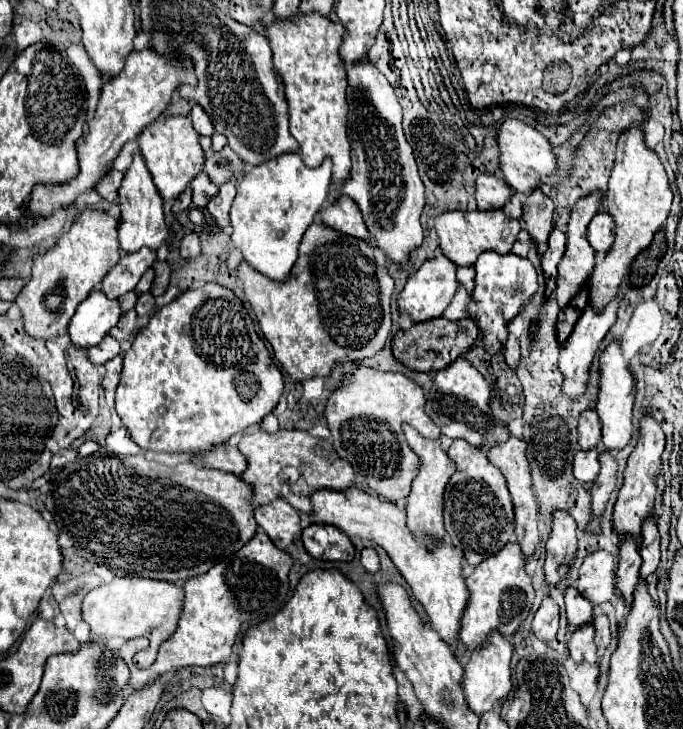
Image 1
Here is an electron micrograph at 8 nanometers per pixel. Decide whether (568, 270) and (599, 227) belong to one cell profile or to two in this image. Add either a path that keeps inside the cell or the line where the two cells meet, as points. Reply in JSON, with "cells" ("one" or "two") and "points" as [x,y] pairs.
{"cells":"two","points":[[595,252],[592,246],[590,246],[590,242],[588,242],[587,229],[588,224],[590,224],[592,218],[598,212]]}

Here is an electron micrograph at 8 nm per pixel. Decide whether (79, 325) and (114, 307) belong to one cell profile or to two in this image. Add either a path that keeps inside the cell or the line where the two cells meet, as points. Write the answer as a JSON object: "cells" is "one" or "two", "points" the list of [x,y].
{"cells":"one","points":[[94,312]]}

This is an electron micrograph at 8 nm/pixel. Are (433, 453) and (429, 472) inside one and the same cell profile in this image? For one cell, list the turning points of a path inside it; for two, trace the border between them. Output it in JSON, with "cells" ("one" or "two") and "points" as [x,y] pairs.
{"cells":"one","points":[[430,462]]}

